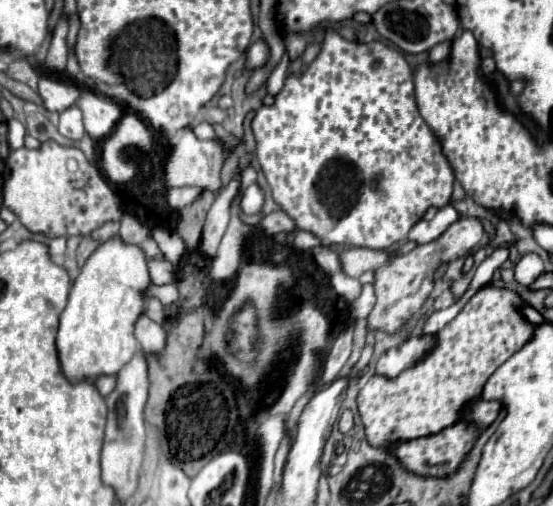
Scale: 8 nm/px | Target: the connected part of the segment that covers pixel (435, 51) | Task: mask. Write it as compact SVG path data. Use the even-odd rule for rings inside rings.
M441 42L429 50L429 62L435 64L441 60L447 60L449 54L451 54L451 42Z

